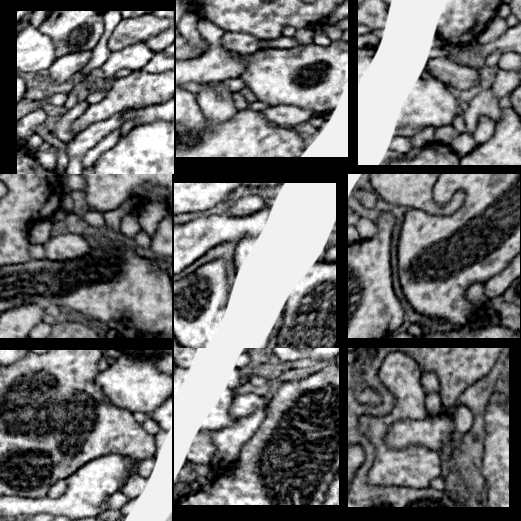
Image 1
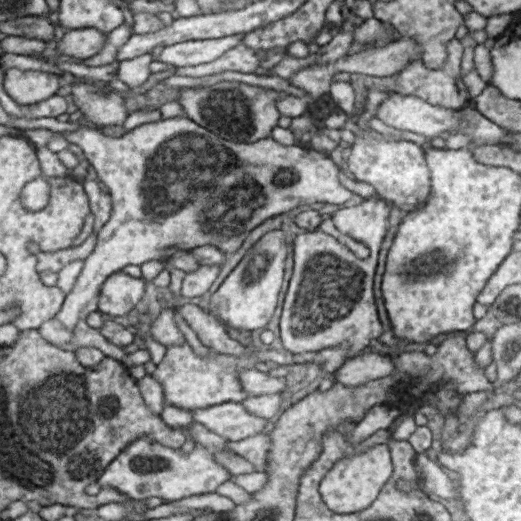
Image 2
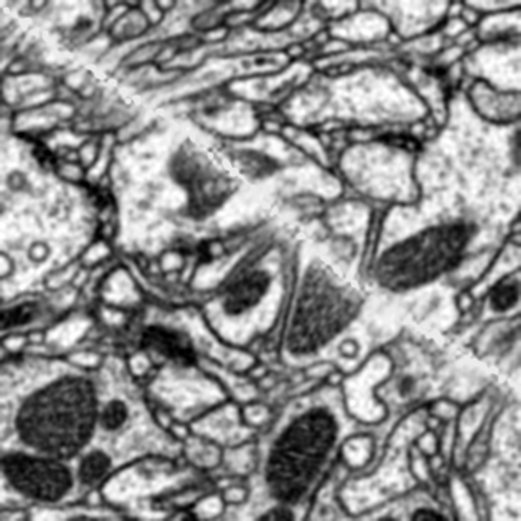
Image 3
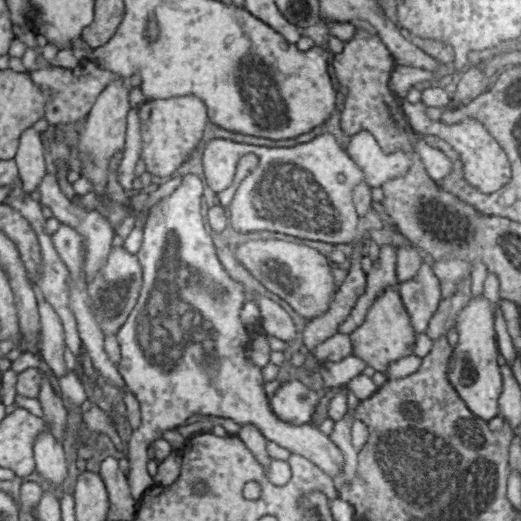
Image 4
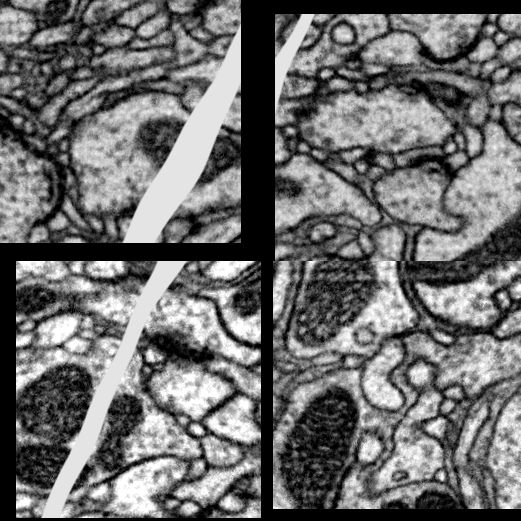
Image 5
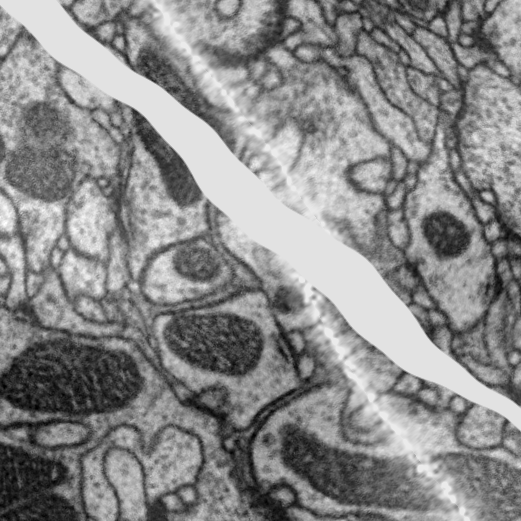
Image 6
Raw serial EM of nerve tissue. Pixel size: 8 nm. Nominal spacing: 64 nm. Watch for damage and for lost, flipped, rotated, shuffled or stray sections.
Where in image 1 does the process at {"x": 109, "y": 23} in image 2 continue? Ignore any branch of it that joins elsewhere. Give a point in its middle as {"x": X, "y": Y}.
{"x": 77, "y": 27}

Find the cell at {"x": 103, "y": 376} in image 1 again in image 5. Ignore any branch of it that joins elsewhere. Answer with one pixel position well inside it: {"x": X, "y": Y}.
{"x": 184, "y": 387}

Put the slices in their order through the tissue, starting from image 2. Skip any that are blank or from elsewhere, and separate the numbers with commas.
2, 4, 3, 5, 1, 6

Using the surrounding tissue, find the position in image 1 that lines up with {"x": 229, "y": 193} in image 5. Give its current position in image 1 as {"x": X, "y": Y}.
{"x": 193, "y": 200}

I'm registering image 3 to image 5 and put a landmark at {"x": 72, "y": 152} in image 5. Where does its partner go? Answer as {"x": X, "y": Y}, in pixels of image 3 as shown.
{"x": 114, "y": 182}

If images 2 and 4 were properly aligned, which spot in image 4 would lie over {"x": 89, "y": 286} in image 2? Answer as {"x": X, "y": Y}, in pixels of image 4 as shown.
{"x": 290, "y": 431}

